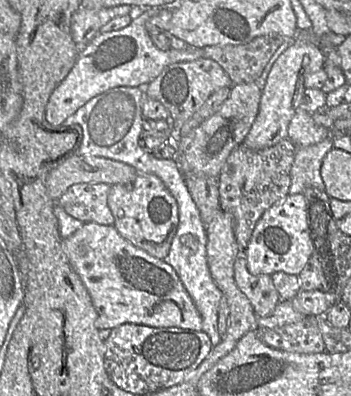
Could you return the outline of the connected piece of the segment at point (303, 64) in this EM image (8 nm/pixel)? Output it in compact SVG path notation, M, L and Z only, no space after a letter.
M307 30L298 31L288 48L279 56L271 68L262 88L259 112L244 140L244 145L252 150L271 147L281 140L288 139L289 123L298 109L305 87L305 79L324 68L326 52L309 41Z

